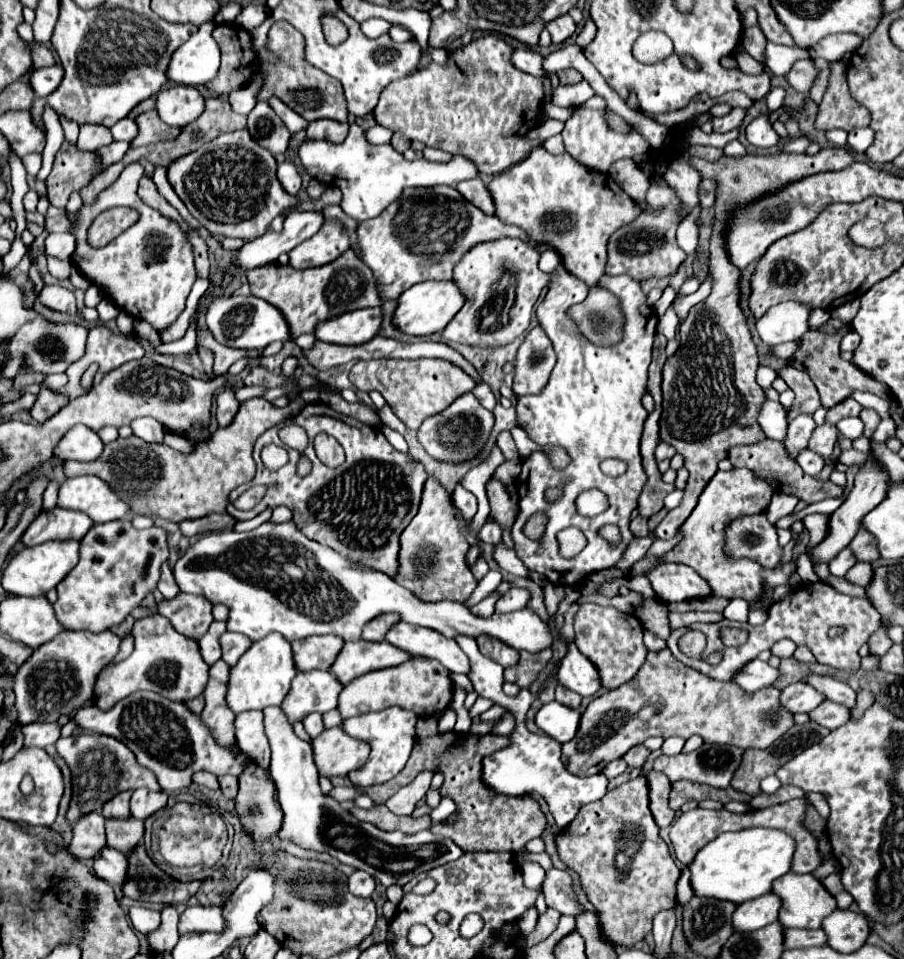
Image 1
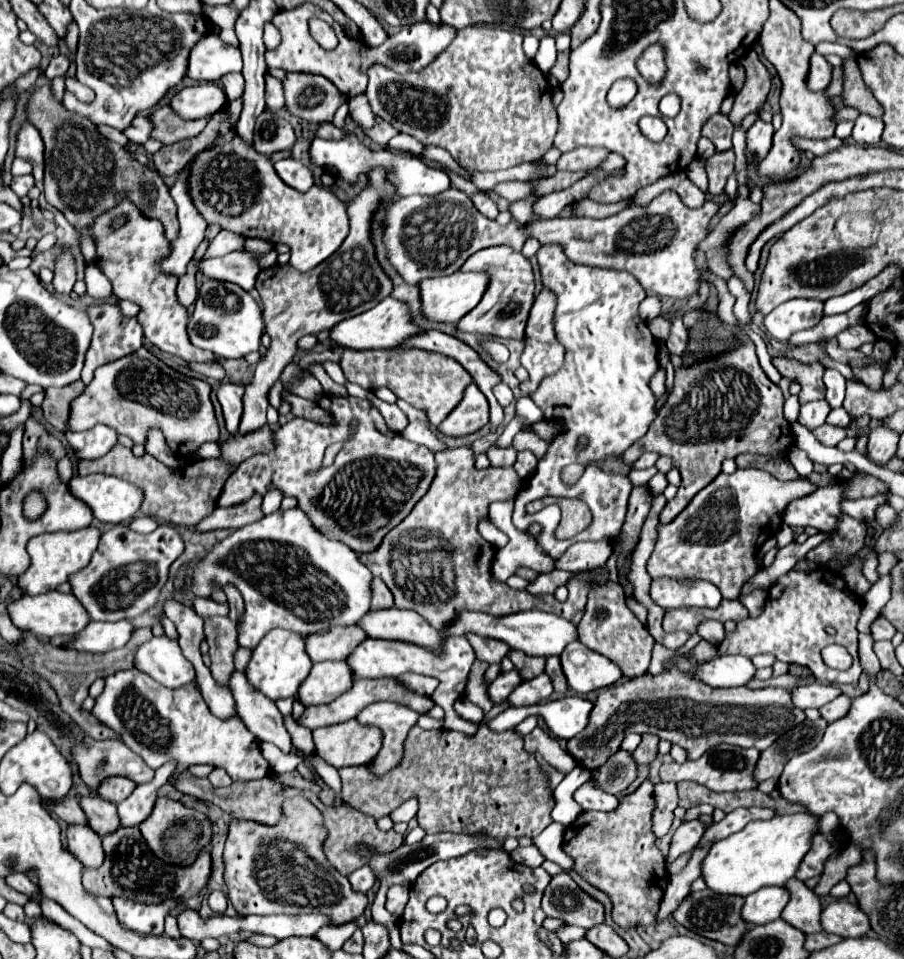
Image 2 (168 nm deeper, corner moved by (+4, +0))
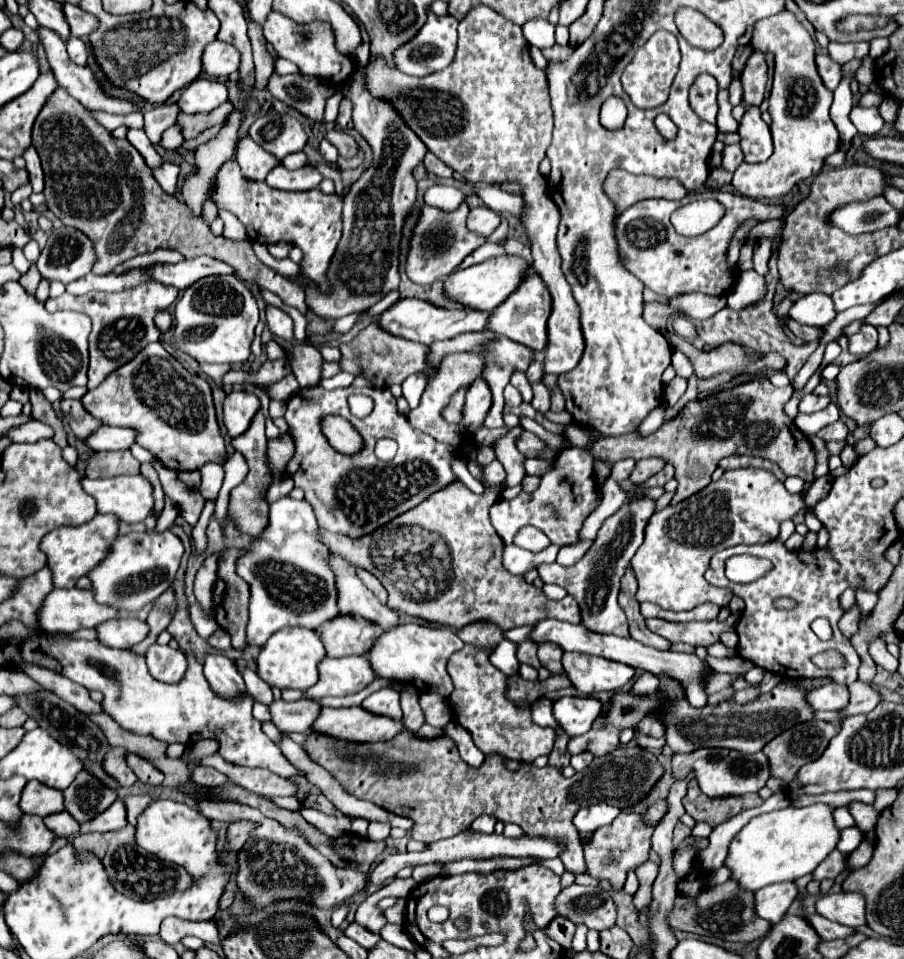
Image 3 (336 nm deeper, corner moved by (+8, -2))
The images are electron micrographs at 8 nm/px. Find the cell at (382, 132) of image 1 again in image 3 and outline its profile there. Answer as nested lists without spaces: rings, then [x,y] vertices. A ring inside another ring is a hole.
[[[431,152],[425,154],[423,166],[425,166],[429,172],[433,172],[433,174],[437,174],[437,176],[443,176],[443,178],[451,178],[451,174],[453,174],[453,170],[451,170],[445,162],[441,162],[435,154],[431,154]]]

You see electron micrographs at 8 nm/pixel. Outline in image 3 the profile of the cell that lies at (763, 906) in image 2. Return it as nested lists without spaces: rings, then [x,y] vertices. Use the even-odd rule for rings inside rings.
[[[793,882],[771,884],[771,886],[759,888],[755,892],[753,910],[759,918],[775,924],[775,922],[779,922],[779,918],[783,918],[783,914],[787,912],[787,908],[795,900],[795,896],[797,896],[797,888]]]

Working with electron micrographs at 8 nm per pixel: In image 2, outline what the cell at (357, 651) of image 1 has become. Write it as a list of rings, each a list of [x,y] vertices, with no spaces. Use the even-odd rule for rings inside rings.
[[[447,636],[443,640],[443,656],[435,656],[435,652],[431,652],[429,648],[419,648],[417,644],[407,644],[407,642],[399,642],[399,640],[375,640],[375,638],[367,638],[347,658],[347,664],[351,666],[355,678],[395,678],[395,676],[405,674],[405,672],[415,672],[415,674],[437,678],[439,686],[431,694],[431,698],[445,710],[443,728],[445,730],[463,732],[465,736],[473,736],[477,732],[477,724],[463,720],[453,710],[453,702],[463,696],[467,674],[471,670],[473,660],[475,660],[475,652],[473,652],[471,644],[463,636],[459,636],[459,638],[457,636]]]

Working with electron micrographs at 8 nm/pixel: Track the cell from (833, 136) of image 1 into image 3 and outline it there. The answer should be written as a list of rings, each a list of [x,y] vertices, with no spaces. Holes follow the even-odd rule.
[[[845,76],[841,80],[841,84],[835,88],[835,100],[831,106],[831,120],[833,120],[835,128],[839,130],[841,148],[845,146],[845,142],[849,142],[857,134],[857,130],[853,128],[853,124],[849,120],[851,108],[853,108],[853,94],[849,90],[849,78]]]

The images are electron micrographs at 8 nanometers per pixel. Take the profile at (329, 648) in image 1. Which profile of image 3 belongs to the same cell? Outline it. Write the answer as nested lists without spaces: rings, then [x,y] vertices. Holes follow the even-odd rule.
[[[339,616],[321,626],[319,638],[325,646],[327,656],[343,658],[343,656],[367,654],[369,648],[373,646],[373,638],[381,634],[383,630],[379,630],[379,626],[367,620]]]

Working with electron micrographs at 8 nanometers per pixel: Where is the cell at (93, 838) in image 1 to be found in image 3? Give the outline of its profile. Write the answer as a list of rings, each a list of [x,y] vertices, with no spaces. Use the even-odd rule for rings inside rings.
[[[27,782],[23,790],[23,802],[19,806],[23,806],[25,814],[35,814],[41,818],[65,810],[63,792],[51,790],[41,782]]]

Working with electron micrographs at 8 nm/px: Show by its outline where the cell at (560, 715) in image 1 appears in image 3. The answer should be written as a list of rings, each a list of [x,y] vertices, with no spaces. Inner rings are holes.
[[[563,696],[553,702],[553,716],[559,728],[571,738],[585,734],[601,712],[601,702],[591,696]]]

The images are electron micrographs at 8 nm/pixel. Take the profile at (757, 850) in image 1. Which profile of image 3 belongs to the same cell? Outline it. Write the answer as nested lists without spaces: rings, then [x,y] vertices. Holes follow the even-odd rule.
[[[787,806],[783,810],[751,818],[751,822],[745,824],[729,844],[725,868],[729,868],[731,880],[735,880],[741,890],[755,892],[769,884],[791,882],[811,874],[815,866],[819,866],[819,862],[835,848],[837,840],[839,830],[833,824],[831,806]]]

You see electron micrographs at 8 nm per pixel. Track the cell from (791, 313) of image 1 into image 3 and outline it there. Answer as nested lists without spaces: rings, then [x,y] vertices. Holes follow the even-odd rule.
[[[805,294],[793,302],[789,318],[805,326],[825,328],[835,318],[835,308],[831,304],[831,298],[825,294]]]

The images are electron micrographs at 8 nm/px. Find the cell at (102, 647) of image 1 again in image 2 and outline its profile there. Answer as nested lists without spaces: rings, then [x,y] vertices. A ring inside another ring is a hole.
[[[129,620],[119,622],[89,622],[89,626],[75,636],[71,648],[87,652],[107,652],[123,648],[133,634],[133,624]]]

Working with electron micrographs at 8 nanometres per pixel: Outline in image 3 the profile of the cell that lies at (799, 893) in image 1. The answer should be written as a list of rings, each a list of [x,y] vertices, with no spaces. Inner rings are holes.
[[[803,914],[803,918],[809,922],[809,926],[819,934],[821,940],[835,940],[835,938],[847,938],[855,930],[847,930],[847,926],[839,926],[837,922],[829,922],[819,914]]]

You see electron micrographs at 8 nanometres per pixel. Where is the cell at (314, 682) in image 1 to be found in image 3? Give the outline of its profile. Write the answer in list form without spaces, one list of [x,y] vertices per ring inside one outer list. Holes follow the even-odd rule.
[[[365,656],[325,658],[319,664],[319,680],[305,692],[305,698],[319,700],[325,696],[347,696],[363,690],[375,674]]]

